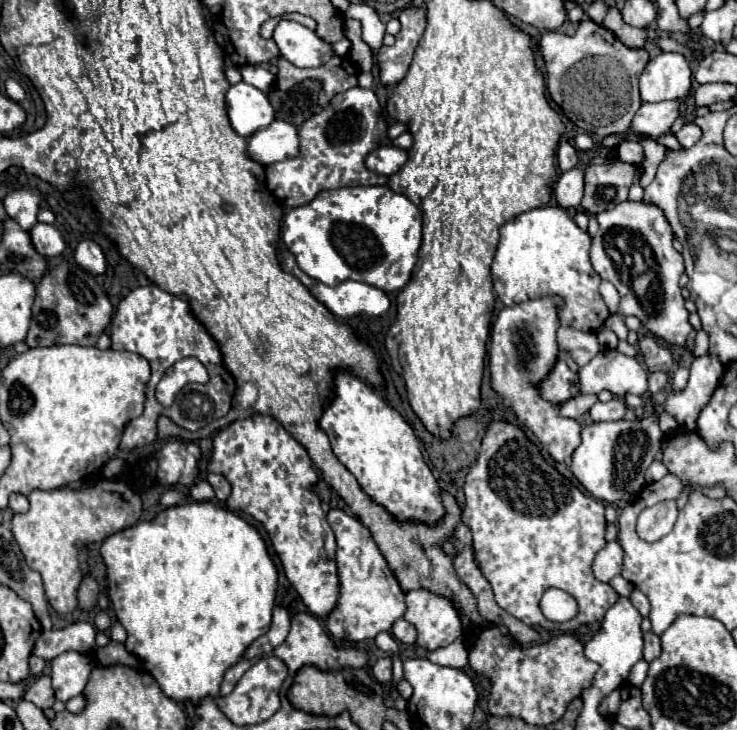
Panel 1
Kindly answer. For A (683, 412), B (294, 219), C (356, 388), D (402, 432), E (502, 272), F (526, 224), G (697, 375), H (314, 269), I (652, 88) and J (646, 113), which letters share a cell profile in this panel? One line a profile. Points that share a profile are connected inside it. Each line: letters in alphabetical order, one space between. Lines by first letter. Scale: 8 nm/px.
A G
B H
C D
E F
I
J

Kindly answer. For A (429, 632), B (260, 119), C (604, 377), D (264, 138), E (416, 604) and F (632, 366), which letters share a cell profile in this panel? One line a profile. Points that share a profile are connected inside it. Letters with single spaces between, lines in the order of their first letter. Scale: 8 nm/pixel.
A E
B
C F
D

